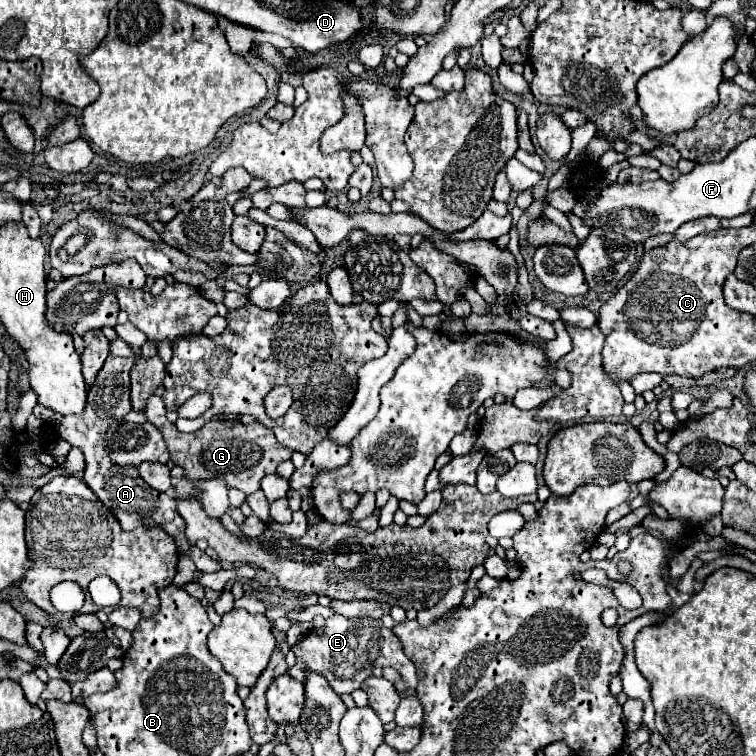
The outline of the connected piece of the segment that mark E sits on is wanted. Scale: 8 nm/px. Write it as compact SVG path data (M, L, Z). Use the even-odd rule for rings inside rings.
M340 614L326 620L322 628L312 628L304 640L292 646L292 652L296 656L296 664L288 668L288 674L292 678L298 678L298 682L304 682L304 668L306 670L318 670L318 674L326 676L326 680L332 684L332 688L338 694L350 694L362 686L366 678L372 676L374 664L385 664L398 670L402 680L408 688L415 689L418 684L416 667L411 659L404 653L404 646L400 646L400 638L396 638L382 622L372 618L344 618Z

